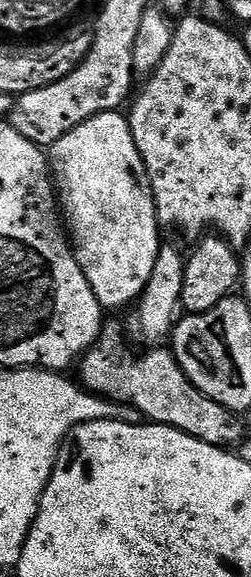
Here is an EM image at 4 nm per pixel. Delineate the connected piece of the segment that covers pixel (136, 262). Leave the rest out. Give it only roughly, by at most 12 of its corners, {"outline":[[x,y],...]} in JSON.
{"outline":[[128,116],[49,148],[99,306],[134,304],[161,246]]}

